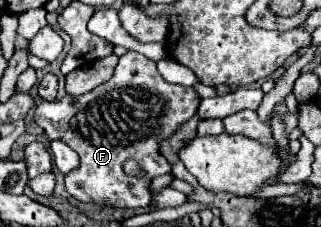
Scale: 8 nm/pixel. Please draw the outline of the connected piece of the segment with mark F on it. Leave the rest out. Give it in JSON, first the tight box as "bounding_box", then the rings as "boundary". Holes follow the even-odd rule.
{"bounding_box":[35,51,201,209],"boundary":[[[127,51],[123,57],[119,57],[113,77],[107,83],[99,85],[97,89],[79,97],[65,95],[61,101],[39,103],[35,107],[35,123],[47,133],[49,139],[61,139],[81,157],[79,169],[75,169],[69,177],[65,177],[65,189],[71,197],[83,203],[95,203],[95,205],[105,205],[115,209],[135,209],[135,207],[149,207],[151,197],[147,187],[151,179],[171,171],[171,165],[167,163],[165,157],[161,157],[157,149],[157,141],[169,137],[173,131],[179,129],[183,121],[193,117],[199,101],[201,99],[193,87],[167,83],[159,75],[155,61],[147,59],[137,51]],[[127,159],[137,161],[141,169],[145,169],[145,177],[127,177],[123,173],[123,163]]]}

